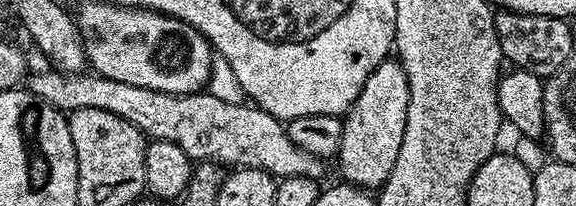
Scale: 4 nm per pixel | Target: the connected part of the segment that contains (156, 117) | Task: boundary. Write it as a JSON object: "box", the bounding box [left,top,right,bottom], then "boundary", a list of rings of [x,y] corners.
{"box":[26,68,325,180],"boundary":[[[51,68],[43,69],[37,74],[36,71],[29,73],[26,89],[58,111],[102,108],[102,112],[114,112],[114,116],[130,120],[130,124],[149,139],[170,140],[170,144],[178,144],[178,148],[193,160],[207,160],[228,168],[258,168],[277,180],[323,179],[325,159],[302,152],[302,148],[290,140],[285,123],[255,104],[226,103],[209,92],[167,94],[138,88],[134,84],[122,84],[95,72],[61,74]]]}

